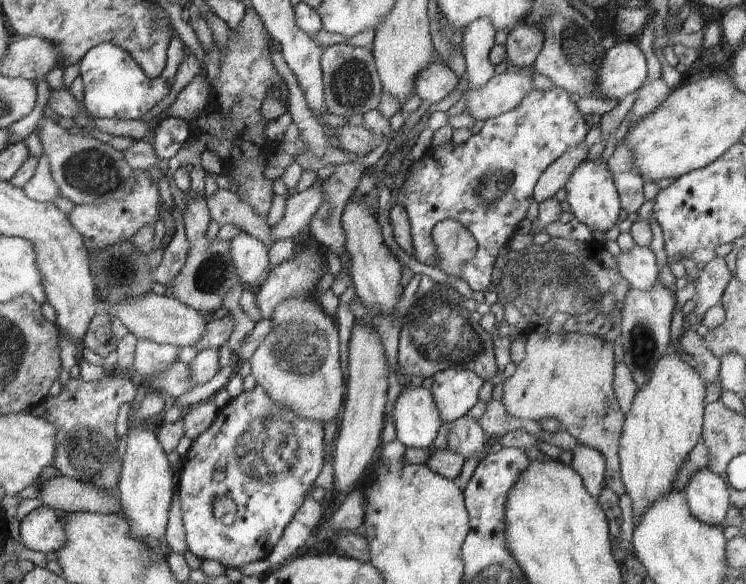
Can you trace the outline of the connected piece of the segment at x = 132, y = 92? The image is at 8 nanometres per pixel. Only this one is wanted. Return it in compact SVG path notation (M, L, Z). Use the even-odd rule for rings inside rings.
M172 36L167 48L167 59L164 70L160 73L160 76L151 78L146 76L143 68L136 62L136 59L131 56L128 51L124 51L118 45L112 43L102 43L94 48L91 48L84 58L79 62L80 75L83 78L84 84L84 104L87 114L91 120L96 118L119 118L122 120L136 120L142 119L146 112L150 112L166 94L170 92L172 86L174 86L174 78L180 64L184 62L184 58L188 56L188 47L183 45L182 39L179 36Z

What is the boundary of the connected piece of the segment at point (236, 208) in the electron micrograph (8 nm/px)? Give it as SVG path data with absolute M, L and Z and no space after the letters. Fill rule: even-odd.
M218 189L212 198L207 198L207 205L211 219L216 220L220 226L232 224L266 246L274 244L270 237L270 226L266 223L267 217L258 214L236 193Z

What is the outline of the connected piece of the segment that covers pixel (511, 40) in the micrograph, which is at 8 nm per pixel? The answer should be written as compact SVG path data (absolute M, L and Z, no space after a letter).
M518 24L509 32L505 43L507 60L520 68L532 66L543 44L543 34L538 27Z

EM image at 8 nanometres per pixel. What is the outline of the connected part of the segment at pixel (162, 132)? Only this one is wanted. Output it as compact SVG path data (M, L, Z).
M167 117L163 126L153 130L154 148L159 158L170 159L192 136L190 124L178 117Z

